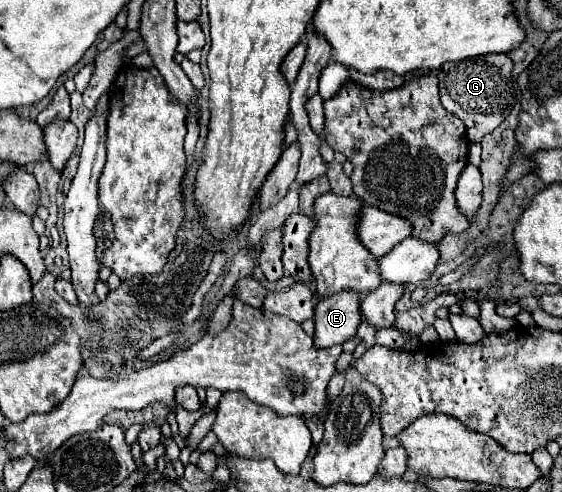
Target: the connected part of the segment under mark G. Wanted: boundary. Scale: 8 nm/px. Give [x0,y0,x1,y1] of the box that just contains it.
[439,54,515,142]

